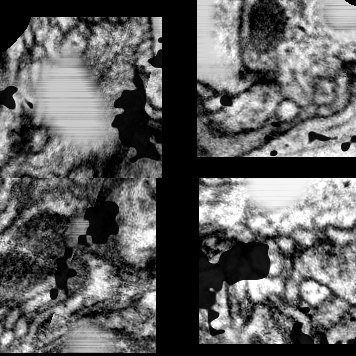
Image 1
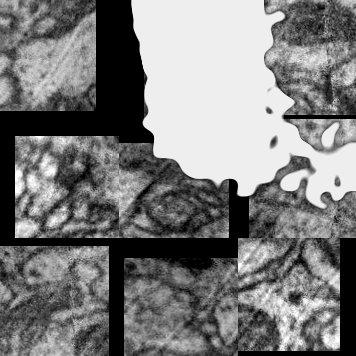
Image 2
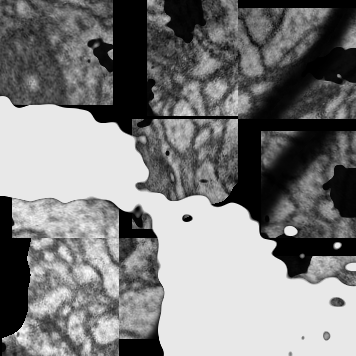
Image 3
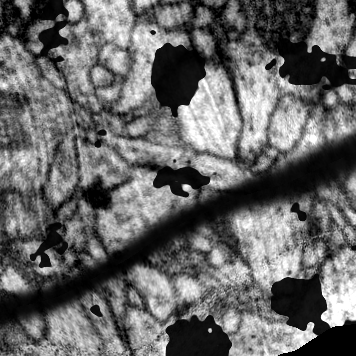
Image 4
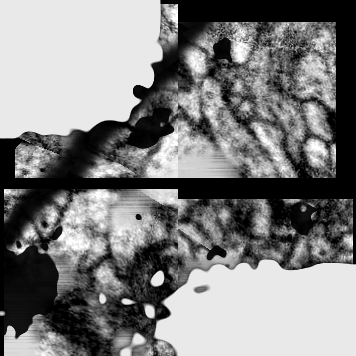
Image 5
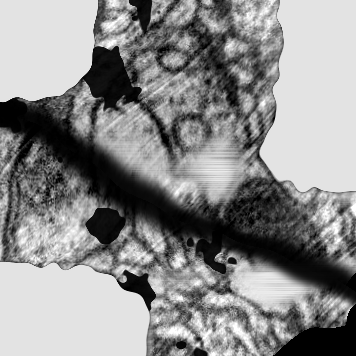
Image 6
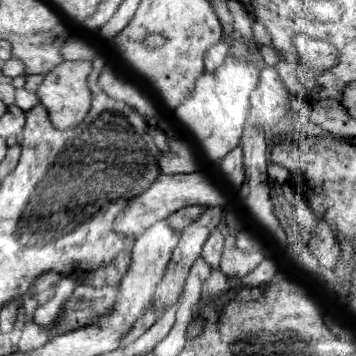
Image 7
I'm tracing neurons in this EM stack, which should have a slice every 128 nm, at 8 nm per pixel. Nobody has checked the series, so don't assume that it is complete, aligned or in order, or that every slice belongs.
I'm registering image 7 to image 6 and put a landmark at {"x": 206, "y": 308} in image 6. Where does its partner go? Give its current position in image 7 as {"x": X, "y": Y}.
{"x": 181, "y": 326}

